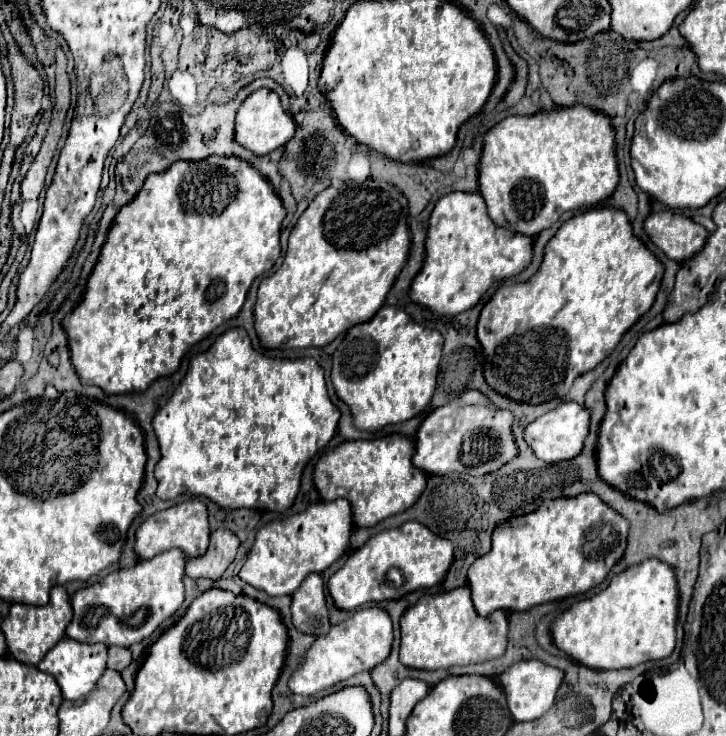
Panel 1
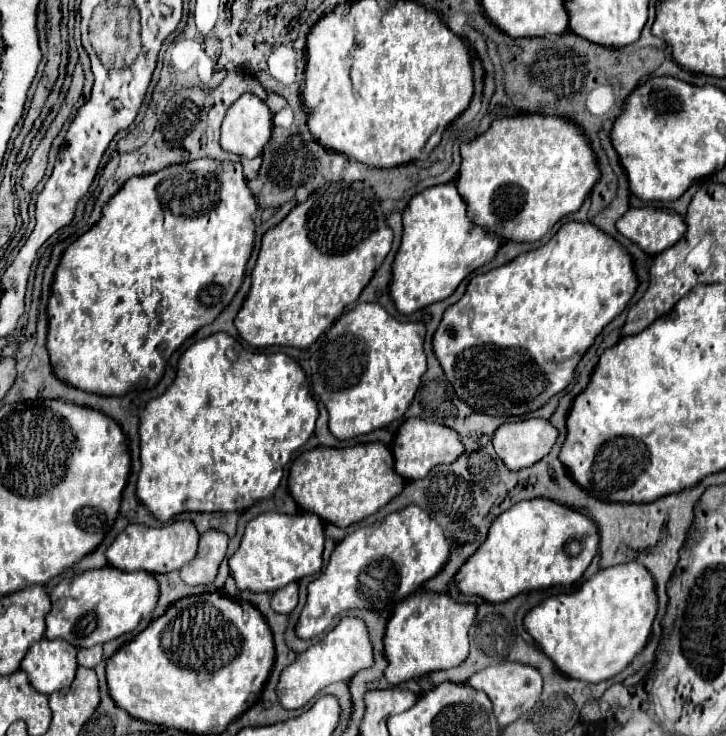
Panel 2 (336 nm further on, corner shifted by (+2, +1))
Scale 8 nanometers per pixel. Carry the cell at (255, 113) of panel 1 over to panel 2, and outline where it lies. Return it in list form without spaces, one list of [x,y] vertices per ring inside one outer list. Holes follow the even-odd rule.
[[[244,93],[228,109],[222,121],[220,147],[240,157],[256,157],[272,133],[272,113],[268,105],[252,93]]]

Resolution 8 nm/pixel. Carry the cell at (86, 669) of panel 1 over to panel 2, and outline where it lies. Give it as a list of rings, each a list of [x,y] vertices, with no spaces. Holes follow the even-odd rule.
[[[40,639],[34,643],[20,663],[20,669],[28,673],[28,681],[36,691],[52,695],[72,685],[78,663],[76,647],[64,639]]]

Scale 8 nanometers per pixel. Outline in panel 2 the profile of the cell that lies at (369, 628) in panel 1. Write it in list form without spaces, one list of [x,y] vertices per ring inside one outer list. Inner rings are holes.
[[[342,617],[324,637],[320,643],[308,647],[304,653],[296,657],[294,663],[290,663],[276,685],[278,701],[284,709],[300,709],[304,707],[318,691],[322,691],[326,685],[336,681],[350,681],[354,673],[370,667],[374,663],[372,657],[372,643],[368,637],[368,629],[362,619],[358,617]]]

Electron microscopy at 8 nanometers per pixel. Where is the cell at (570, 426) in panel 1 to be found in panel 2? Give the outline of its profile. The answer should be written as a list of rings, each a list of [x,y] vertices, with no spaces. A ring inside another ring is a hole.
[[[528,417],[516,423],[502,423],[494,431],[492,443],[504,465],[510,471],[520,471],[546,457],[556,437],[558,431],[546,419]]]

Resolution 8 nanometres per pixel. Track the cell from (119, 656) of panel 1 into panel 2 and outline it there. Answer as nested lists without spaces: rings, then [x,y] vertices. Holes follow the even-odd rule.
[[[102,645],[98,647],[88,647],[88,649],[78,649],[78,655],[76,655],[76,661],[78,665],[82,667],[96,667],[100,661],[102,661]]]

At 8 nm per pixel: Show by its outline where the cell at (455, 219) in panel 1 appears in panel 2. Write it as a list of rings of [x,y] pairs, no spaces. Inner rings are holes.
[[[454,183],[434,185],[434,187],[428,187],[420,193],[416,193],[410,199],[410,203],[406,205],[402,221],[404,221],[404,233],[402,233],[400,249],[392,263],[392,279],[390,279],[390,295],[400,313],[414,313],[430,303],[436,303],[436,301],[452,295],[462,279],[466,279],[472,271],[480,269],[482,265],[486,265],[494,259],[494,255],[498,253],[500,243],[502,243],[498,239],[498,235],[486,231],[484,227],[474,225],[466,217],[466,203],[460,199]]]

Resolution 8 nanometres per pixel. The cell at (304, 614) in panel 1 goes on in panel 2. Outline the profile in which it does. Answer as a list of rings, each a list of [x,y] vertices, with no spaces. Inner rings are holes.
[[[290,583],[272,593],[272,609],[276,613],[288,615],[288,613],[292,613],[296,603],[298,603],[298,585],[296,583]]]

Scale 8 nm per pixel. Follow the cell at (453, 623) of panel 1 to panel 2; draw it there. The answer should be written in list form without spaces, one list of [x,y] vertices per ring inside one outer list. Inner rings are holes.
[[[418,591],[402,599],[386,625],[384,633],[384,655],[388,667],[384,677],[390,685],[422,677],[438,669],[452,669],[468,657],[468,629],[474,623],[476,605],[460,605],[444,593]]]

